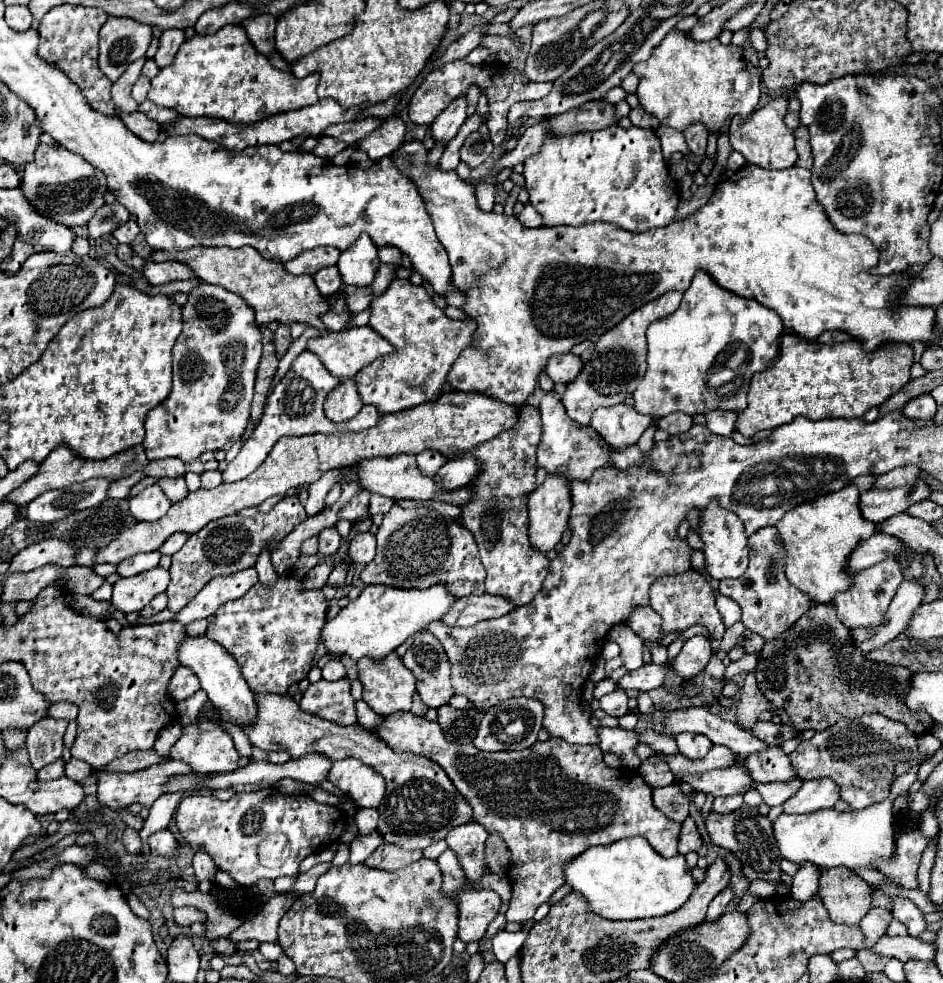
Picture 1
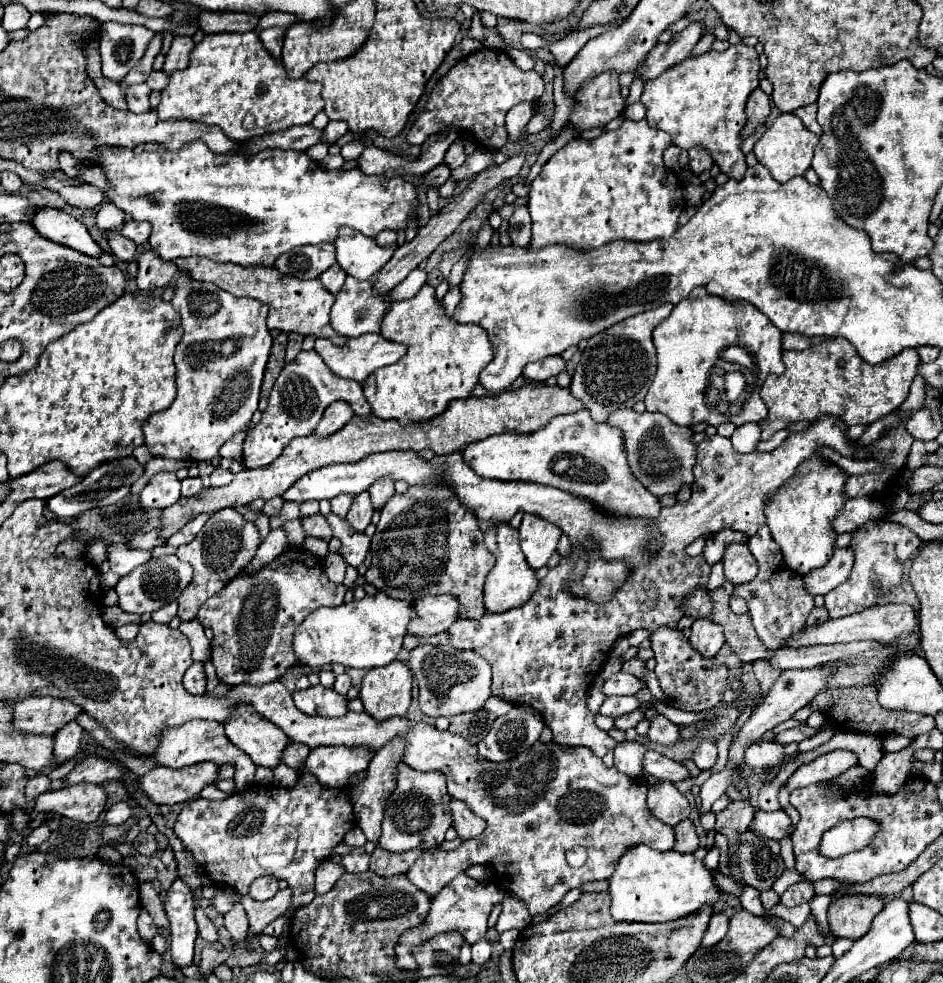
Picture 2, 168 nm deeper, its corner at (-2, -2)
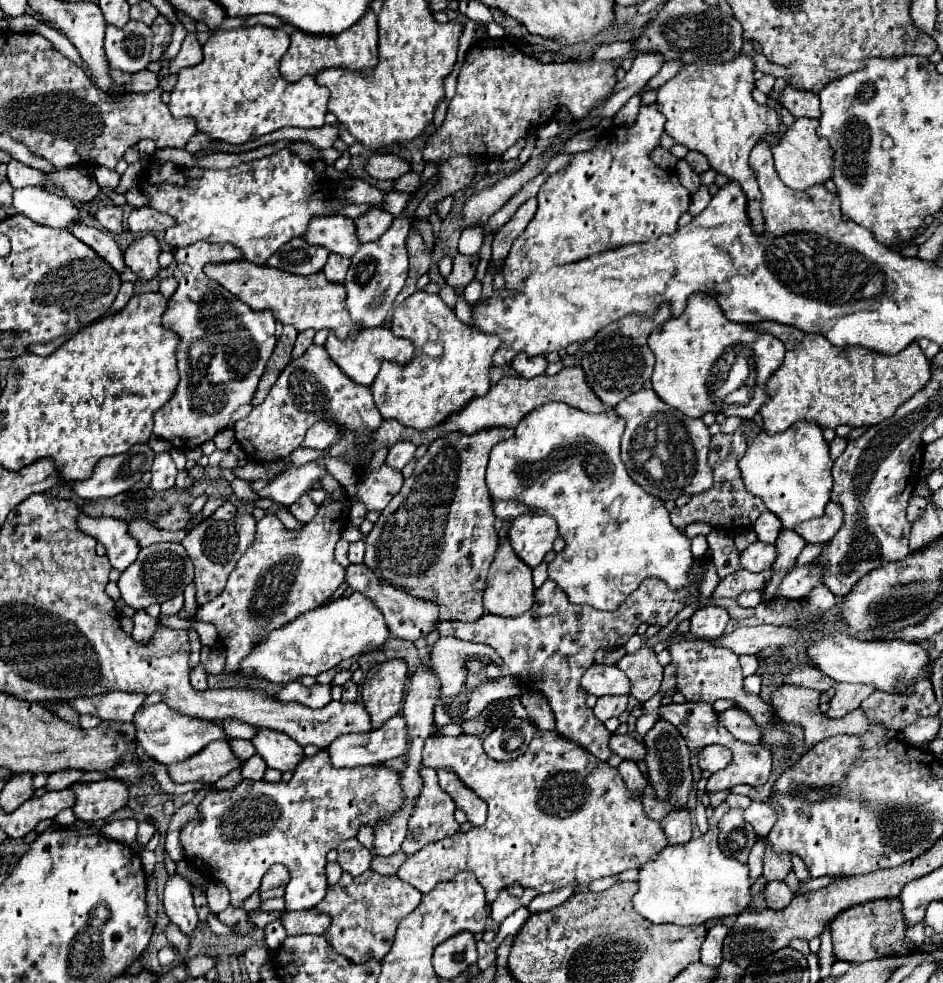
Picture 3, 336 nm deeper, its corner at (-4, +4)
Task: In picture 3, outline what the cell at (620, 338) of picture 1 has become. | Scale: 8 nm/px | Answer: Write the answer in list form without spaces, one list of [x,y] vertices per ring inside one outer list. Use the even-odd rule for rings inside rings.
[[[662,306],[654,318],[626,316],[622,322],[612,322],[610,326],[602,328],[594,338],[586,342],[586,356],[582,358],[580,366],[586,372],[588,386],[598,394],[598,398],[602,398],[602,402],[616,406],[620,400],[638,392],[646,380],[650,380],[654,370],[654,354],[646,340],[650,332],[660,328],[668,318],[670,310],[666,306]]]

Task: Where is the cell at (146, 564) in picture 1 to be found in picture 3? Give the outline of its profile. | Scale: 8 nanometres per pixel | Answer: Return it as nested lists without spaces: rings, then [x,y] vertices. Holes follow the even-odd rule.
[[[80,512],[78,530],[84,530],[86,534],[94,536],[98,542],[102,542],[106,546],[110,564],[120,572],[126,570],[140,552],[138,542],[128,534],[128,525],[122,520],[108,518],[108,516],[90,518],[84,512]]]

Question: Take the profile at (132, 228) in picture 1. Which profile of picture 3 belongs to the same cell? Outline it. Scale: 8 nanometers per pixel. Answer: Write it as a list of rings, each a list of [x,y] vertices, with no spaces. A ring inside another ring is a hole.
[[[136,208],[128,218],[128,226],[134,234],[164,232],[166,228],[174,226],[174,218],[170,218],[170,214],[162,214],[154,208]]]

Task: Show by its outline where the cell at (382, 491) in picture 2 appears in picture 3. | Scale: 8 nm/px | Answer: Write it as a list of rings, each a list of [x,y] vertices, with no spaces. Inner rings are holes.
[[[396,442],[388,450],[386,464],[396,468],[396,470],[402,470],[414,458],[414,450],[416,450],[416,446],[412,442]]]

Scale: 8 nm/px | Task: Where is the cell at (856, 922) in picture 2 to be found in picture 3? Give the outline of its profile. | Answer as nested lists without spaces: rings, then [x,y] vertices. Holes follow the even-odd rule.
[[[898,898],[874,900],[874,902],[852,906],[850,910],[844,910],[844,914],[838,914],[838,918],[830,922],[834,956],[836,960],[860,964],[884,956],[912,954],[916,946],[906,940],[906,930],[908,928],[906,928],[906,920],[902,918],[902,904],[898,902]]]

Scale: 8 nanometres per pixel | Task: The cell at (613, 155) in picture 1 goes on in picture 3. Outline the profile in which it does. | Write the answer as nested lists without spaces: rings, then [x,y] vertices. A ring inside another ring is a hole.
[[[656,104],[650,106],[640,106],[640,114],[636,122],[628,128],[612,128],[608,130],[598,144],[582,154],[574,154],[572,162],[552,174],[540,188],[538,192],[538,210],[526,230],[514,240],[510,254],[504,262],[502,274],[506,282],[506,290],[510,292],[520,292],[524,286],[524,280],[530,272],[546,272],[554,266],[570,264],[584,260],[588,256],[614,250],[626,244],[636,244],[636,242],[650,242],[654,238],[660,238],[662,234],[674,234],[678,230],[678,218],[688,210],[690,206],[690,192],[682,186],[678,174],[672,178],[670,170],[658,168],[650,160],[650,150],[660,144],[660,136],[664,132],[664,116],[658,110]]]

